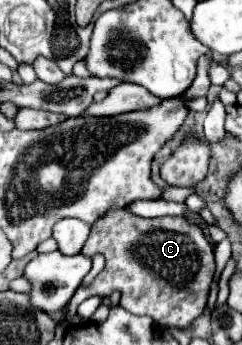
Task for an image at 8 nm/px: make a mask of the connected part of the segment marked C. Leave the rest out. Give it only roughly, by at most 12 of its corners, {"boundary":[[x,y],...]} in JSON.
{"boundary":[[108,210],[82,254],[106,266],[68,303],[188,328],[206,306],[214,252],[186,218]]}

